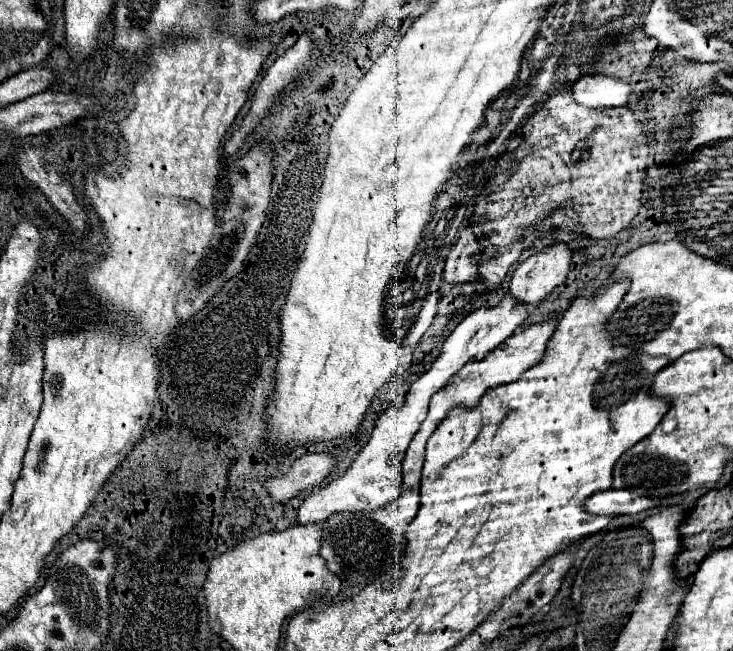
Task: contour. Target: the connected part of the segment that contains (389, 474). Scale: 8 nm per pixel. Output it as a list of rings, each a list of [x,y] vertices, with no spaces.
[[[506,294],[500,306],[496,308],[478,308],[472,314],[468,314],[456,326],[456,330],[446,338],[442,346],[442,354],[432,362],[430,370],[412,384],[406,406],[400,410],[388,410],[378,416],[368,444],[356,456],[356,460],[346,470],[346,474],[342,474],[340,478],[334,478],[324,488],[314,490],[310,496],[304,498],[298,510],[298,522],[320,524],[336,512],[370,512],[370,510],[392,504],[400,496],[400,488],[402,488],[404,452],[408,450],[412,436],[420,430],[424,416],[428,416],[428,404],[432,394],[436,394],[440,388],[446,388],[448,382],[460,372],[464,364],[468,364],[470,360],[482,360],[492,348],[496,348],[508,336],[512,336],[516,328],[522,326],[526,316],[528,316],[528,306],[522,302],[516,302],[510,294]]]

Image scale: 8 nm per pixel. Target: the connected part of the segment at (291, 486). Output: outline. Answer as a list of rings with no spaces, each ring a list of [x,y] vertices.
[[[304,454],[288,472],[266,480],[264,486],[276,502],[288,502],[306,488],[320,486],[322,480],[332,474],[336,462],[338,460],[332,454]]]

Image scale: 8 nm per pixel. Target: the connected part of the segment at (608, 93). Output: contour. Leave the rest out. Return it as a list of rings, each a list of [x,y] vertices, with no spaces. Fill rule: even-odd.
[[[584,76],[574,86],[574,100],[588,108],[604,108],[604,106],[628,106],[632,94],[632,84],[620,78],[610,76]]]

